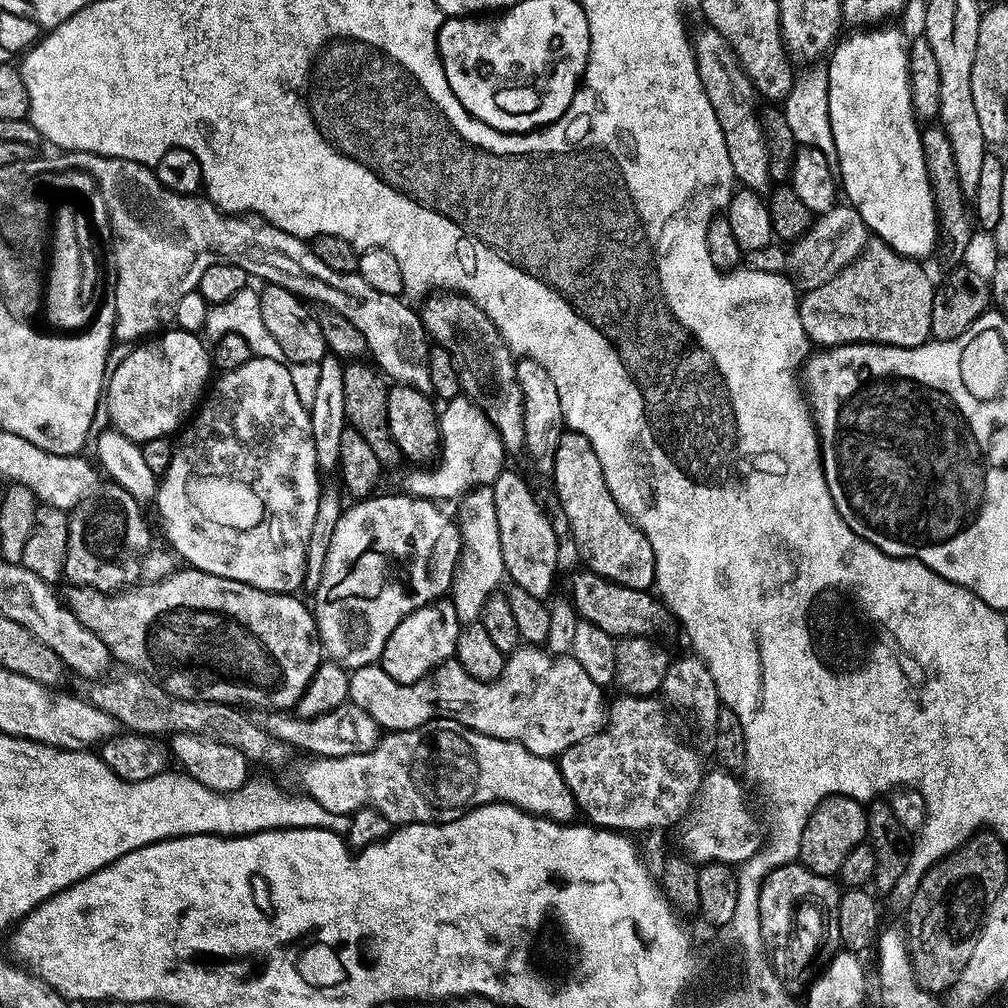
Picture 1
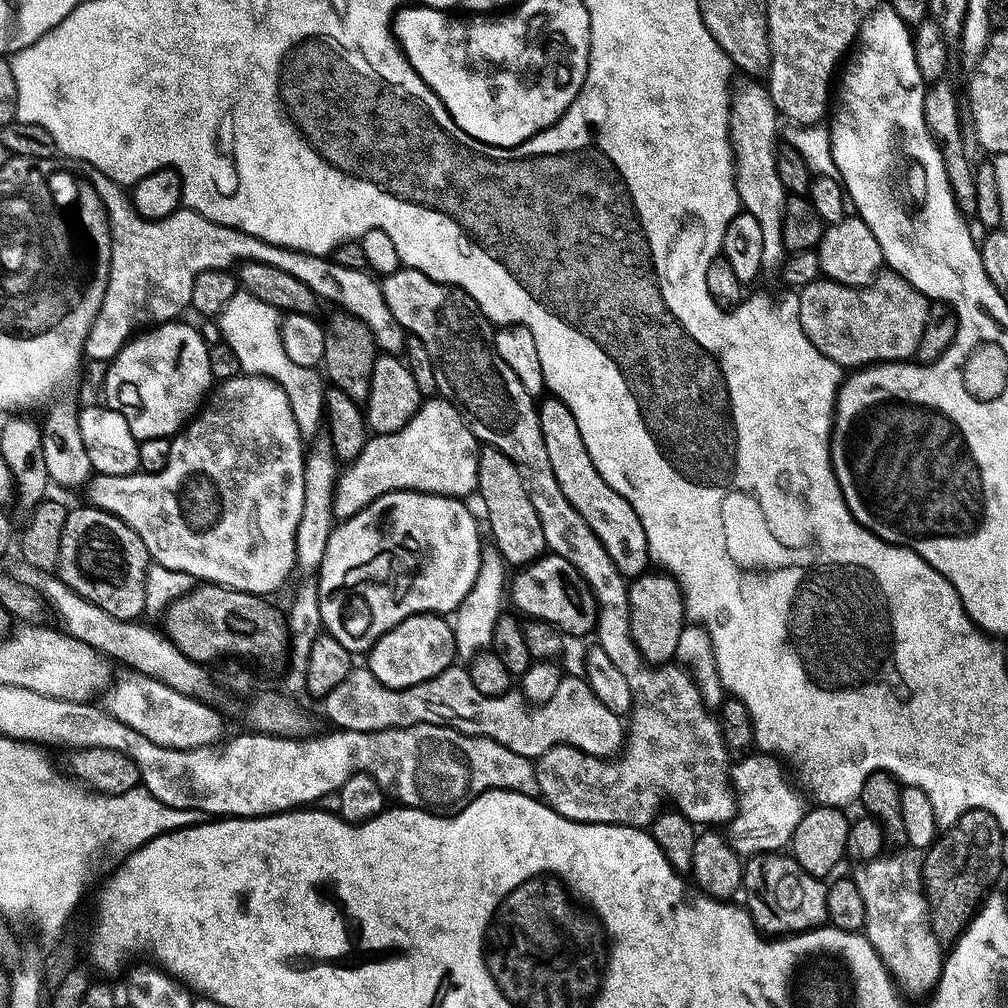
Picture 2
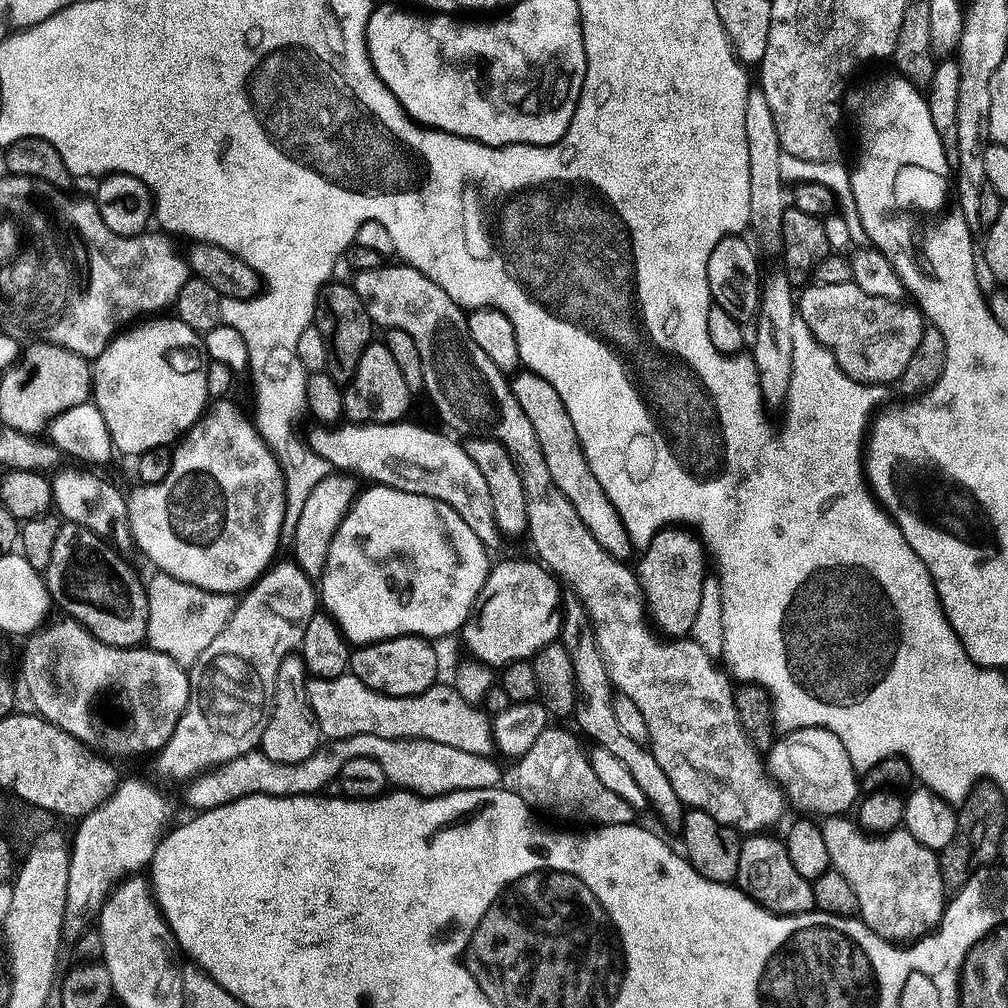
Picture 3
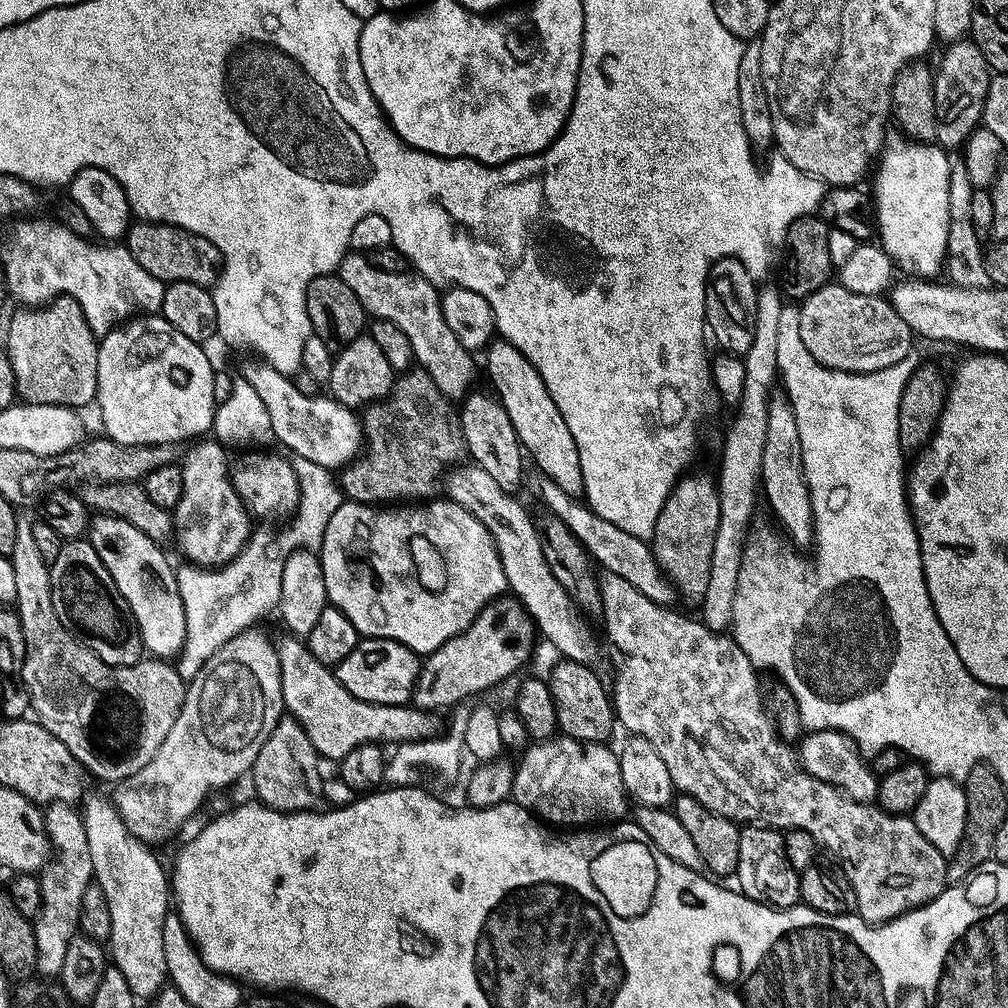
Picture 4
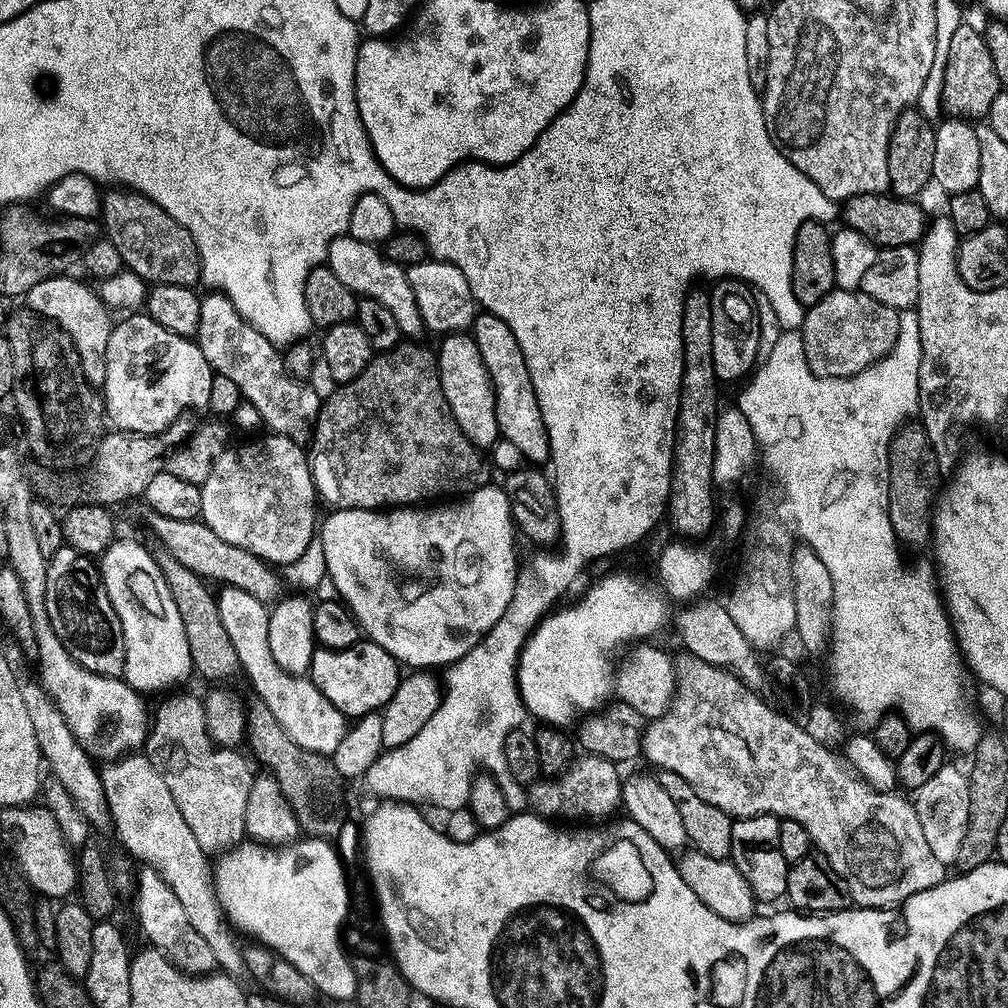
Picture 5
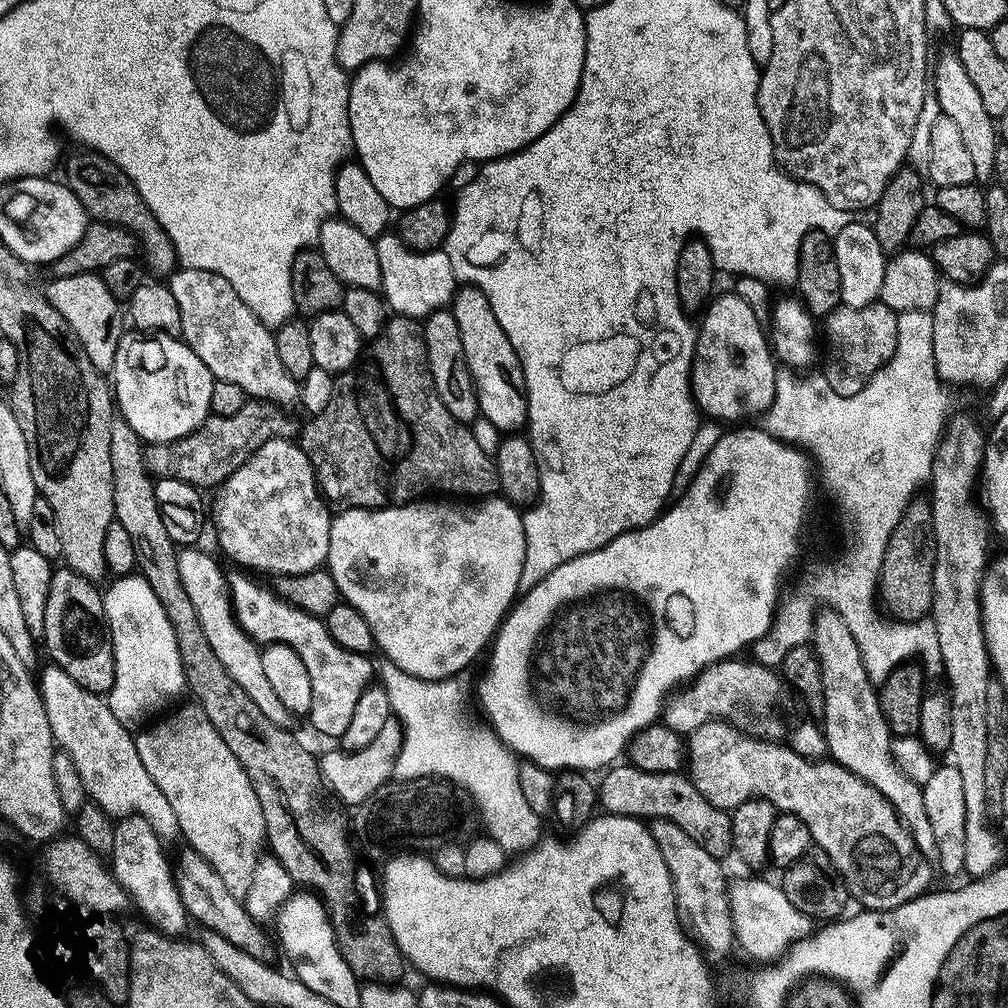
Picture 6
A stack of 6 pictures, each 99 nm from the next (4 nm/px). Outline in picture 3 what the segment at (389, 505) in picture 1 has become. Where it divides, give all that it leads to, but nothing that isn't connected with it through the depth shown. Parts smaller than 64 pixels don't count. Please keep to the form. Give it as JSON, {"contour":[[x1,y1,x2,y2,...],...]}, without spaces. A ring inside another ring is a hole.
{"contour":[[372,486,369,489,369,492,361,491,357,495,355,504,348,511,348,517,342,522,342,526,330,546,330,554,322,577,322,583,324,583,322,604,327,615,336,621,336,624,344,631,344,636,356,646,379,644,381,640,396,640,400,636,423,636,425,640,439,642,443,636,452,636,455,632,457,635,471,618,472,610,488,581,489,549,485,548,483,542,478,538,478,534,474,534,474,530,470,530,470,526,466,526,466,522,462,522,462,518,450,506,446,506,434,498,399,492,396,488]]}

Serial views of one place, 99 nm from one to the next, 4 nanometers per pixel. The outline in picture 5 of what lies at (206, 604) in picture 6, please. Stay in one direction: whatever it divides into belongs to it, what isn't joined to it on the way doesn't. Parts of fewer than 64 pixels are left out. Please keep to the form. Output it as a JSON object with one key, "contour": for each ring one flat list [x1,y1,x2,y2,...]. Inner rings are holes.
{"contour":[[225,587,219,593,222,626,229,635,240,659,243,675,248,675,250,683,256,687,259,703,264,704,274,718,290,734,302,750,310,750,319,756,331,757,342,746,342,738,346,738,350,721,343,716,322,693,313,686,311,679,292,676,284,672,278,662,274,662,274,654,270,654,270,608,258,602,258,598,250,598,246,590]]}

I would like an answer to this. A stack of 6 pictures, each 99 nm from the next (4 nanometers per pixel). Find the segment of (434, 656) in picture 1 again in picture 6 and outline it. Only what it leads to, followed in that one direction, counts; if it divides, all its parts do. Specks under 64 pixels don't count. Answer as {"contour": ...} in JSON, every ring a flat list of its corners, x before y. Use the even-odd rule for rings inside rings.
{"contour":[[260,584,252,588,250,634,257,645,286,644,296,651,298,658,302,658,302,666,306,666,306,674,310,674,312,687,312,724,322,735,329,736,332,742,339,742,350,727,362,694,373,687,374,677,378,672,377,665,372,665,373,661,367,656,342,650,342,646,338,646,334,638,330,638,330,630,321,617,311,616,301,608,292,607,281,600,271,587,263,588]]}

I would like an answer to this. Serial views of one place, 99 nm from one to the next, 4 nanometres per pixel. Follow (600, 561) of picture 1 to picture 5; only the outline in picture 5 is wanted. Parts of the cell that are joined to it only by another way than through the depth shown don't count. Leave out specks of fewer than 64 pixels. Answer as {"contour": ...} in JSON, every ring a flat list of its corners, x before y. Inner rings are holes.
{"contour":[[480,314,476,318,474,335,478,350,482,350,482,362,490,374,492,385,496,387,496,409,501,437,518,446,525,461,536,466,547,465,552,447,544,425,544,414,534,390,534,382,530,378,530,370,526,366,526,358,518,346,518,338,514,338,514,330,510,330,510,326,502,322,502,318]]}

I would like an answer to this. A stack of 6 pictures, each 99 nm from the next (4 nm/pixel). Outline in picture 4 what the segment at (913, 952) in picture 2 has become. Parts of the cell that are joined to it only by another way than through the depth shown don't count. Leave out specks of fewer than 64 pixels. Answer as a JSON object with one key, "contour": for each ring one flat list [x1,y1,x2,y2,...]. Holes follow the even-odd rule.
{"contour":[[860,804,852,828,856,828,856,832,824,836,823,847,841,860,842,871,854,886,859,915,873,925,897,920,905,912,923,908,949,887,949,861,922,834,922,830,918,830,915,819,892,815,879,806]]}

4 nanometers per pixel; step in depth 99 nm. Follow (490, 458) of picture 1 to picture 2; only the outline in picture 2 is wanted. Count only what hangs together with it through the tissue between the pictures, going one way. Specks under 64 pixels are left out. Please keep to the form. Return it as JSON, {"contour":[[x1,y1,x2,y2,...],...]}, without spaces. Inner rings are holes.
{"contour":[[428,398,420,413,400,432,392,436,373,435,361,456,339,473,335,493,335,519,343,522,370,507,375,500,395,492,425,492,431,496,450,496,453,500,475,497,480,486,480,453,482,445,470,430,465,413,448,398]]}

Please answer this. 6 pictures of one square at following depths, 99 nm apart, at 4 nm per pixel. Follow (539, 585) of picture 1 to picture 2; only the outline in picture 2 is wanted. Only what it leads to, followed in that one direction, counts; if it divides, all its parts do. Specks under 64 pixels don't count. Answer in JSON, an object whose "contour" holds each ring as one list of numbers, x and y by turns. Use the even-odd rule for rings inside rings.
{"contour":[[485,447,480,453,478,496,484,499,492,540,496,543,494,548,505,565,512,567,513,564,513,569,523,570,548,552,546,534,542,531,542,522,538,522,538,510,534,510,534,502,530,502,530,494,526,494,526,482,522,482,518,466,496,448]]}

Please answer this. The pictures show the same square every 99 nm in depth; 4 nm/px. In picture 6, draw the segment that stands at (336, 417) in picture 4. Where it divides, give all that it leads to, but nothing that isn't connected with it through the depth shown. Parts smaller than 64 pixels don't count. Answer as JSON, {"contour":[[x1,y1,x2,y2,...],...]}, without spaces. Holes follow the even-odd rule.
{"contour":[[184,268,171,277,170,287,181,311,181,337,190,346,190,350,202,358,206,370,210,370,213,378,242,386,242,390,246,390,249,398,256,402,267,402,284,410,292,410,288,408,300,404,301,381,292,378,286,372,286,367,282,366,273,329,267,328,254,314,254,310,250,310,250,306,238,298,238,290,234,290,226,278,206,270]]}

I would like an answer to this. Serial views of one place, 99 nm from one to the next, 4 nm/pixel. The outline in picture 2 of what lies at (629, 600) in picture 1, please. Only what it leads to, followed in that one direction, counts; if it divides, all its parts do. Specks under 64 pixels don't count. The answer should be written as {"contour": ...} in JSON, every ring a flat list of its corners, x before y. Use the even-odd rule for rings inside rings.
{"contour":[[545,554,515,575,516,581,511,581,510,592,512,588,512,604,521,617,544,620,569,637,584,636,595,629,598,616,594,611,594,597,578,570,574,570,566,558]]}

